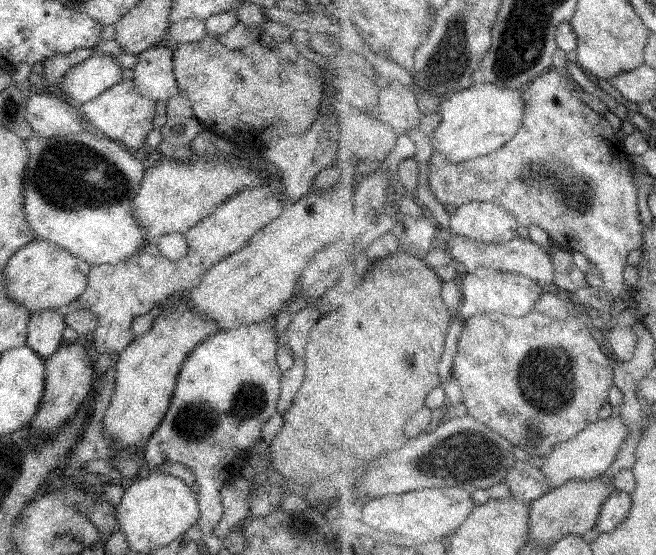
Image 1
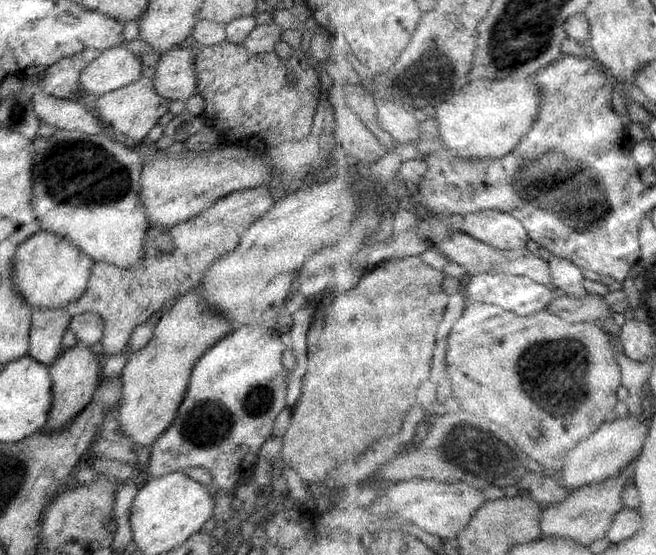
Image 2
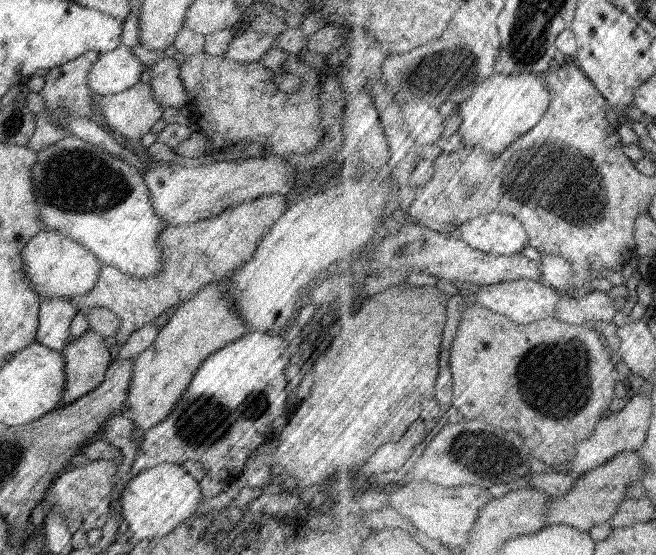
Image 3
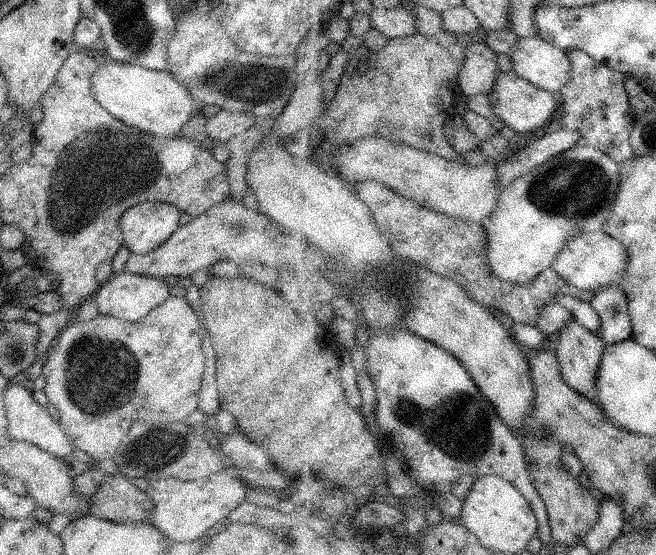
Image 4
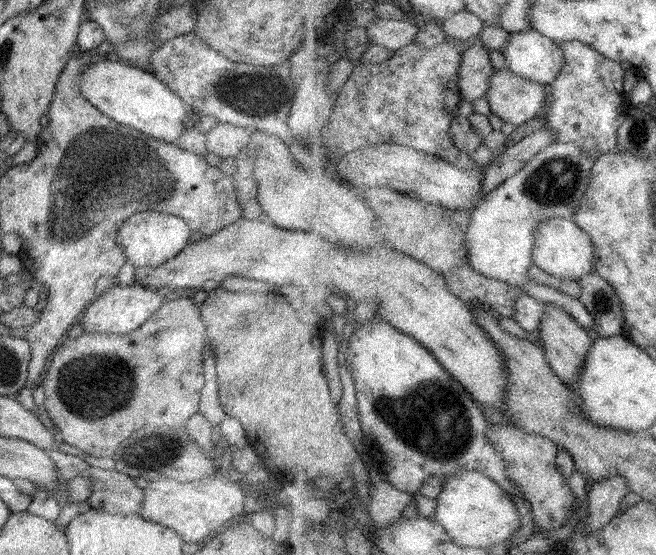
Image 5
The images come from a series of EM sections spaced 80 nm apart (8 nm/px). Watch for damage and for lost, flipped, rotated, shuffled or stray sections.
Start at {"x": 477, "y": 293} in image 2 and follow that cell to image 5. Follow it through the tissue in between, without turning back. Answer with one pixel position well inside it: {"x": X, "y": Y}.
{"x": 119, "y": 310}

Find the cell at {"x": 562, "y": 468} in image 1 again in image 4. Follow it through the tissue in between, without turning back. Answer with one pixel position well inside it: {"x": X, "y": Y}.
{"x": 24, "y": 420}

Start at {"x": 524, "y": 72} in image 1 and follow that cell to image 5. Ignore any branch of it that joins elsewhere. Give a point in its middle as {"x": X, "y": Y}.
{"x": 127, "y": 23}

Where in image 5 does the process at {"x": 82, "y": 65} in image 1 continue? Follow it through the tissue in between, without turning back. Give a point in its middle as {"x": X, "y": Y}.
{"x": 529, "y": 54}

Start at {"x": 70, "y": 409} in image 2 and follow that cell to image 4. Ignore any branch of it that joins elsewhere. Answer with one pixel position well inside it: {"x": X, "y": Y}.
{"x": 579, "y": 352}

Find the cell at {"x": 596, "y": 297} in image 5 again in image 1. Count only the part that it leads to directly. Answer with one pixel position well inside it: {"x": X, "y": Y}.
{"x": 44, "y": 336}

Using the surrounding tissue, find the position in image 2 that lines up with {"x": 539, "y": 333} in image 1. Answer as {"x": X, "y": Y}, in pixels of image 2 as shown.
{"x": 544, "y": 329}

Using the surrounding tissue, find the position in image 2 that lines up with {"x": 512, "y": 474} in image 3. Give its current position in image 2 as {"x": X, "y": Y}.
{"x": 513, "y": 477}

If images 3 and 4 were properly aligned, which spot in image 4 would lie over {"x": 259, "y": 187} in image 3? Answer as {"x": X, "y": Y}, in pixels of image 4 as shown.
{"x": 389, "y": 175}

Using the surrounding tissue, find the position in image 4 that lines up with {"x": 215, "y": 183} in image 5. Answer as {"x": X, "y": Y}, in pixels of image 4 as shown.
{"x": 200, "y": 169}

